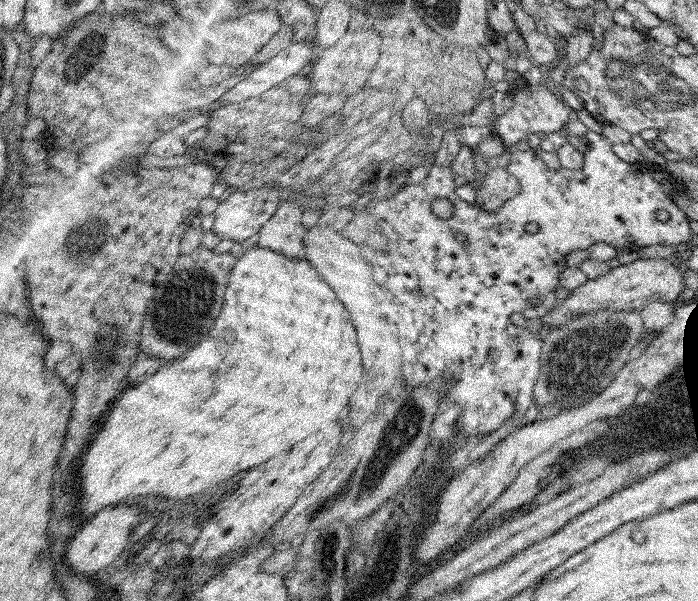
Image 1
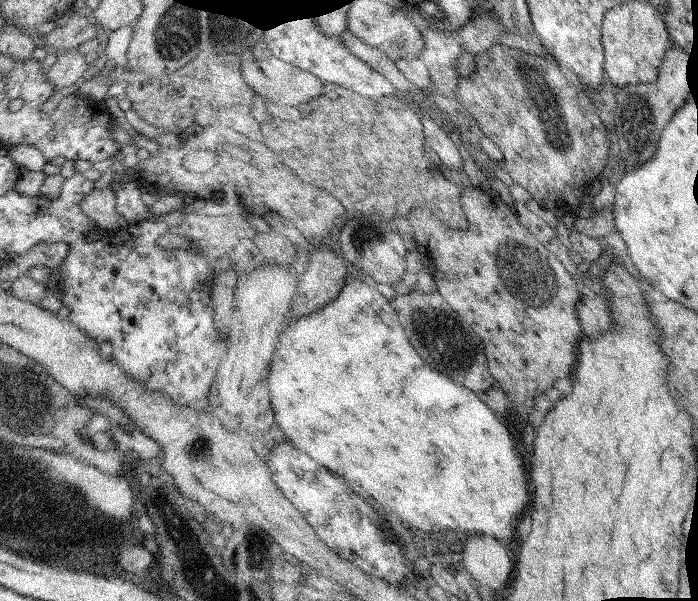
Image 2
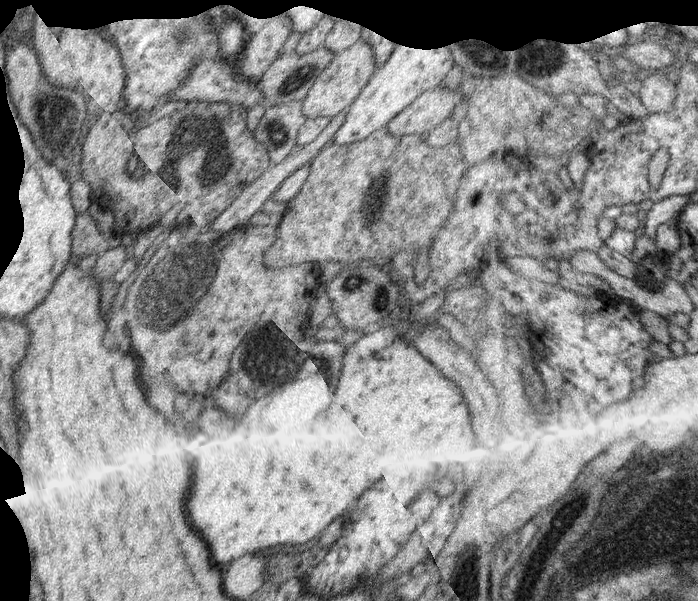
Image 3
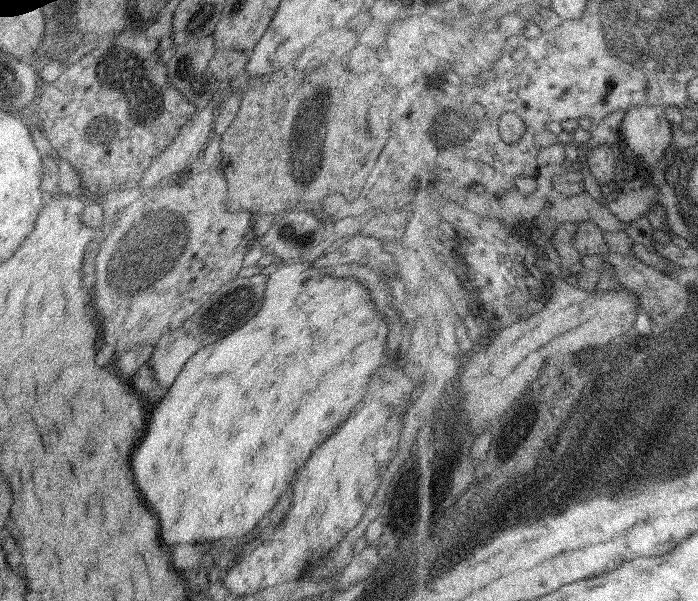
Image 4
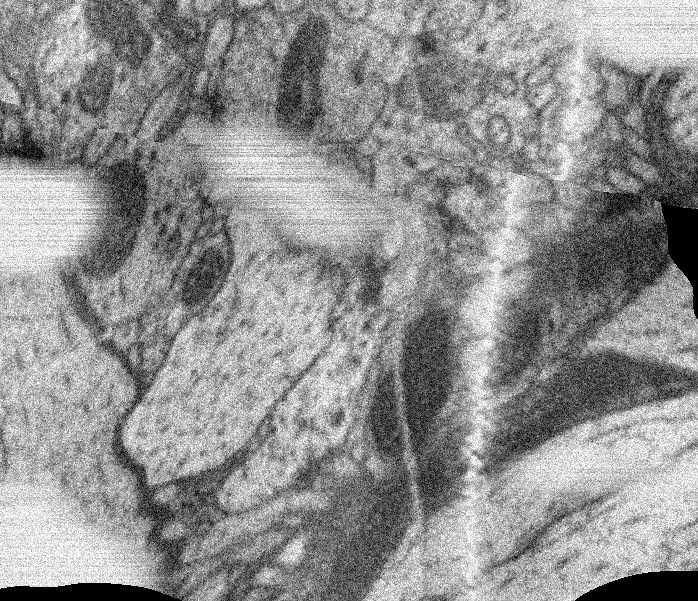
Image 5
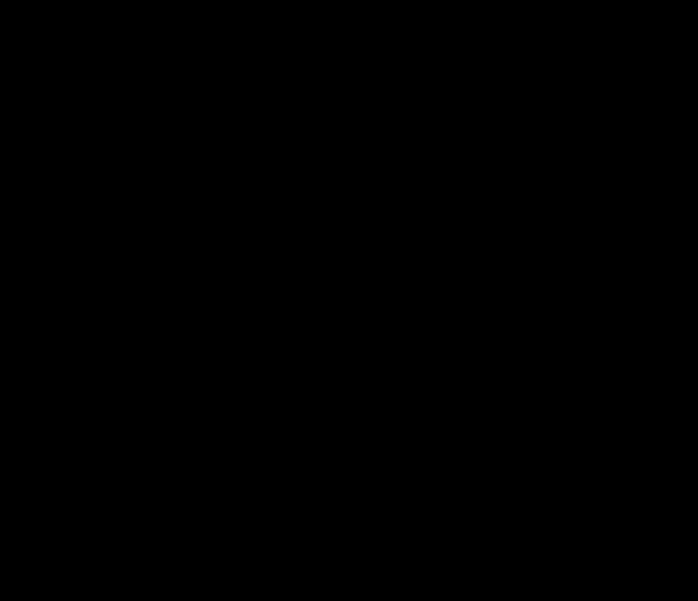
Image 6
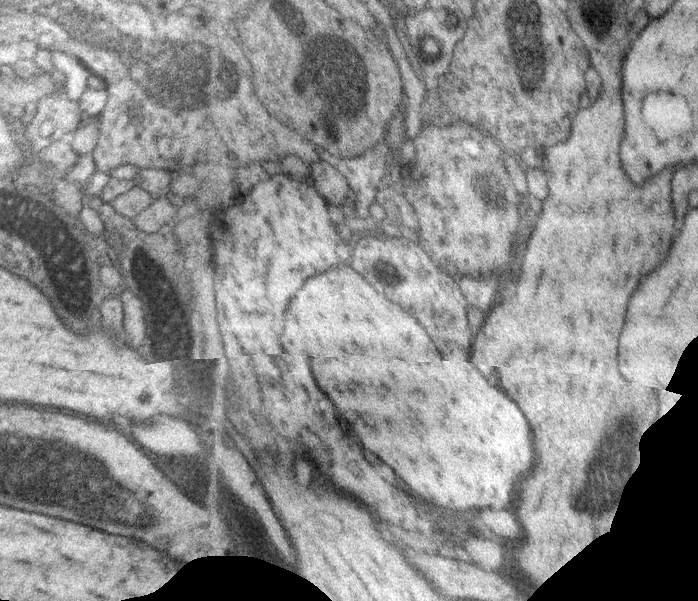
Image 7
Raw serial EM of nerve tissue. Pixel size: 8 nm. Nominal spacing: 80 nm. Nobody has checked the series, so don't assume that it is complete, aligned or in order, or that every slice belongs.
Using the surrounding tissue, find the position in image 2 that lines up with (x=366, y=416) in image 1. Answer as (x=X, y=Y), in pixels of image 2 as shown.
(x=249, y=449)

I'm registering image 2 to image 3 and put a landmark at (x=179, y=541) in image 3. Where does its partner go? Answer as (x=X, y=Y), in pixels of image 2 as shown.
(x=548, y=514)

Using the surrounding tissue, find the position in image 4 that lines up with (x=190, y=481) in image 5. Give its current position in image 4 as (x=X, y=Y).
(x=199, y=551)

